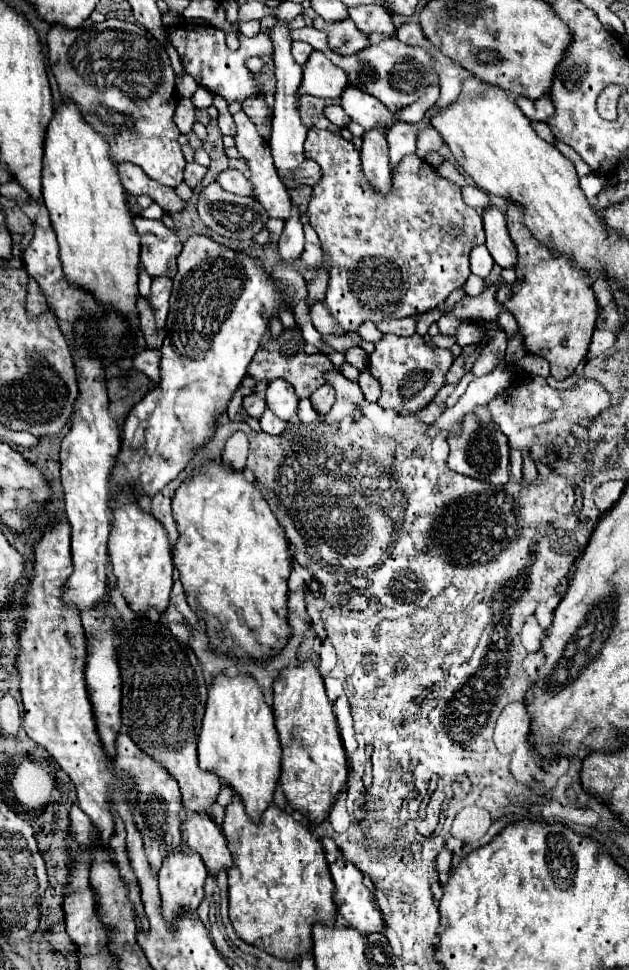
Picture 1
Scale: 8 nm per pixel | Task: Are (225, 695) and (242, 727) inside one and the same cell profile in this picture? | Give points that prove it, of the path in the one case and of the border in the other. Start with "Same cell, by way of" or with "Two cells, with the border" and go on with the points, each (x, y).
Same cell, by way of (234, 711)

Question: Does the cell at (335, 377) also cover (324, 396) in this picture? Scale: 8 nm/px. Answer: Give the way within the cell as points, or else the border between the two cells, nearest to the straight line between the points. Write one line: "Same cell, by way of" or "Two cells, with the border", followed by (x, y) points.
Two cells, with the border (323, 418), (326, 414), (328, 414), (328, 412), (332, 409), (332, 406), (335, 404), (335, 390), (333, 389), (333, 386), (331, 384), (327, 383)

